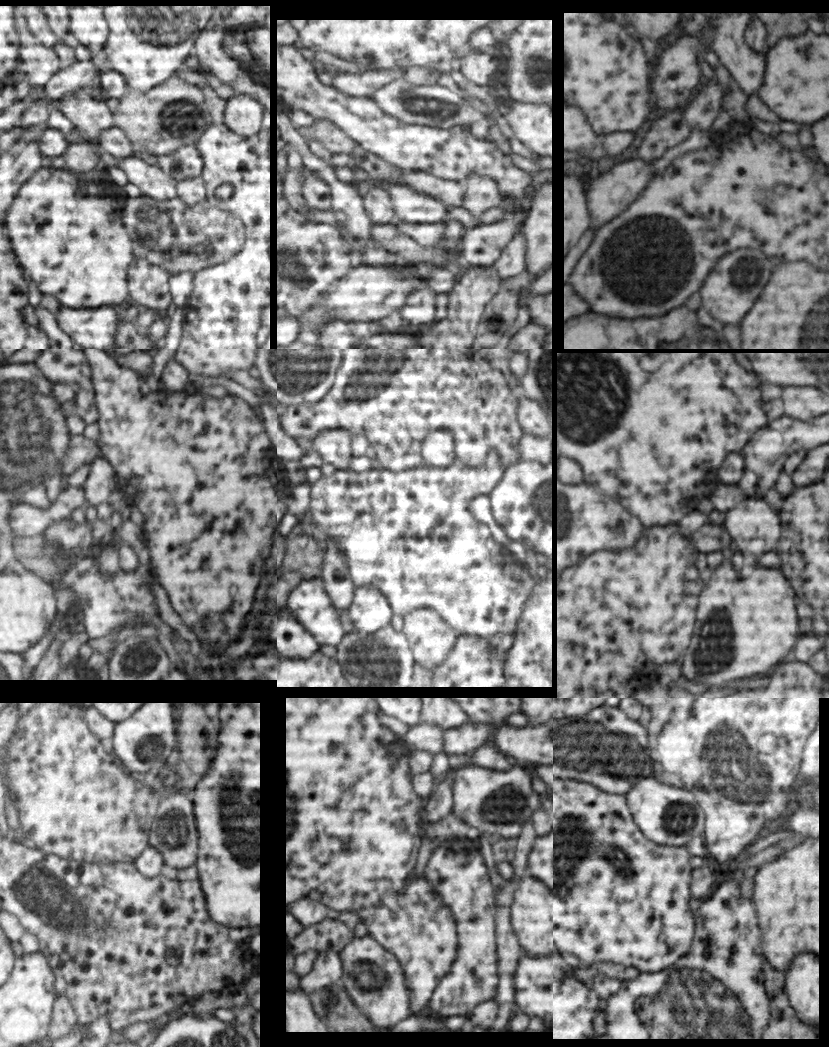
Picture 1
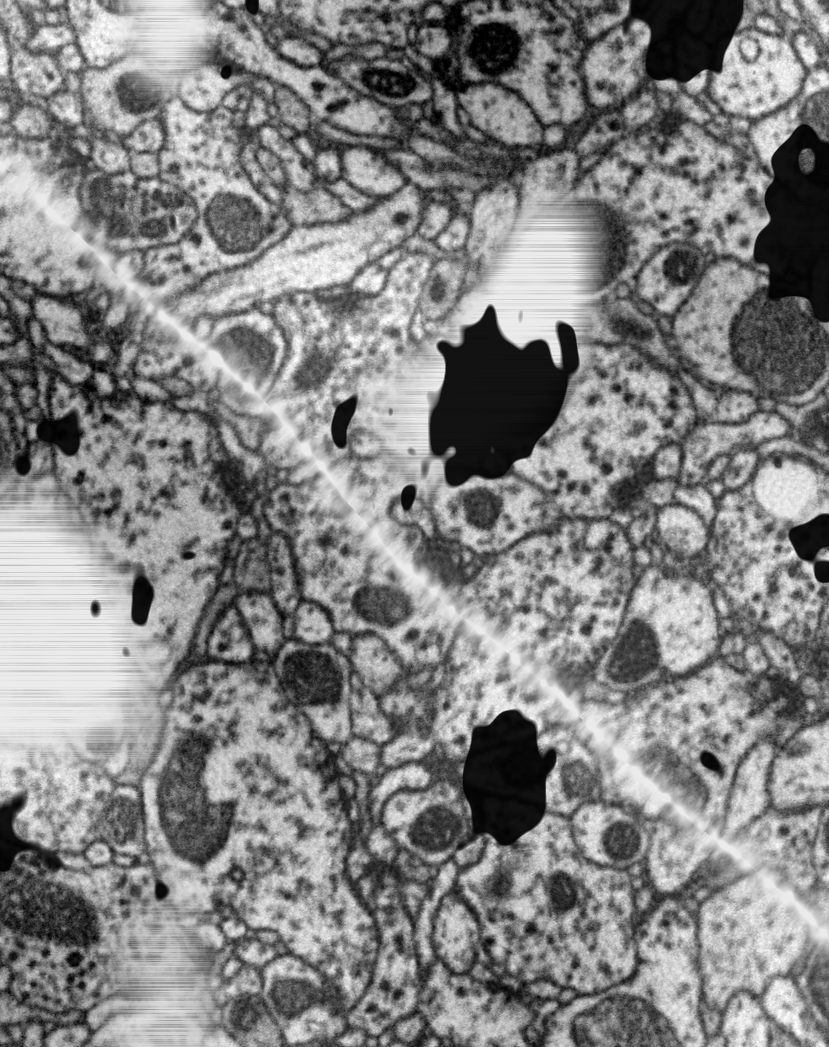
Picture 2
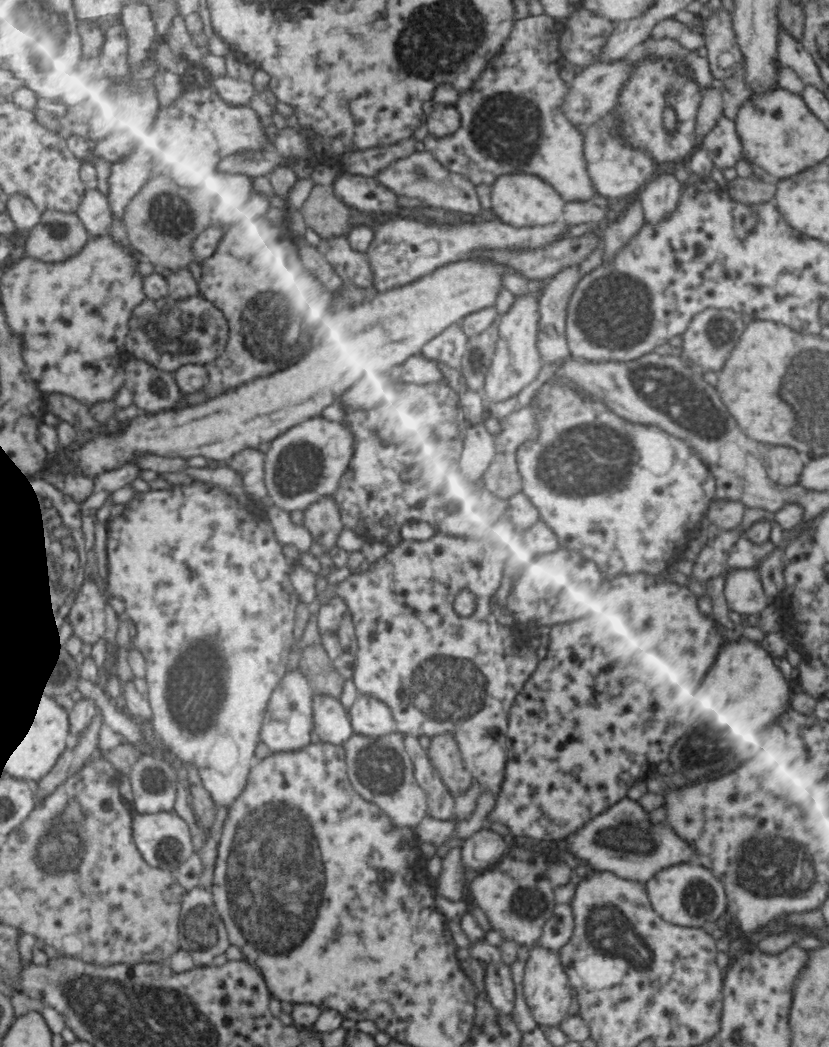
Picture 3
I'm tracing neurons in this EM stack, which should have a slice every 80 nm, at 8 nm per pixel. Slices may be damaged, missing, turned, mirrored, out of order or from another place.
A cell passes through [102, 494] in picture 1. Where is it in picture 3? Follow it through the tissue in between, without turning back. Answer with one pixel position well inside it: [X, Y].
[88, 621]

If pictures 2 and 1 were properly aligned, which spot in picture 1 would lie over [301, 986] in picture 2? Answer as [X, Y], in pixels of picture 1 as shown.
[384, 969]

